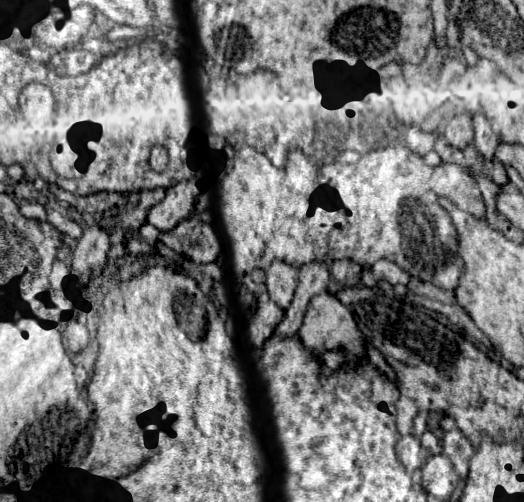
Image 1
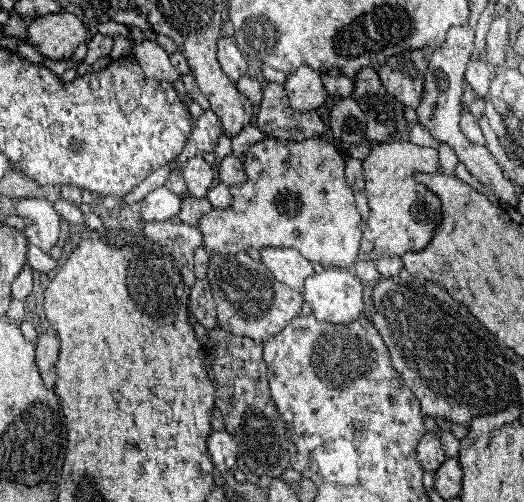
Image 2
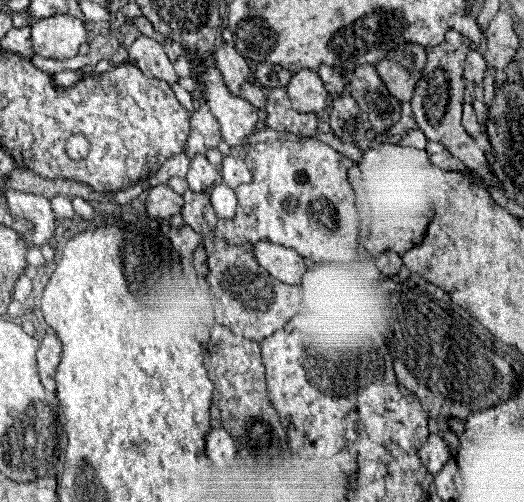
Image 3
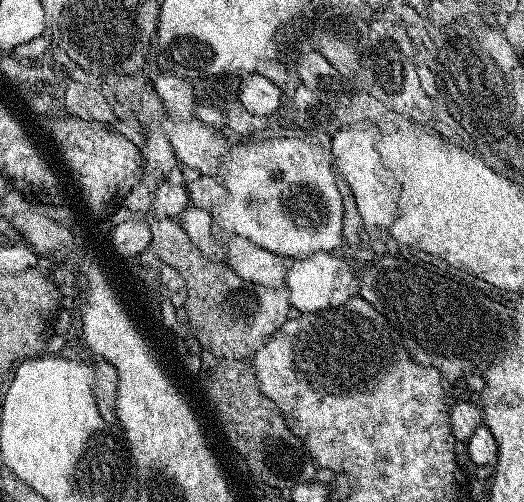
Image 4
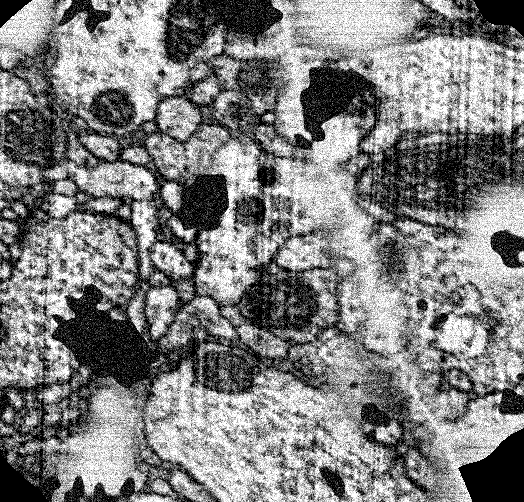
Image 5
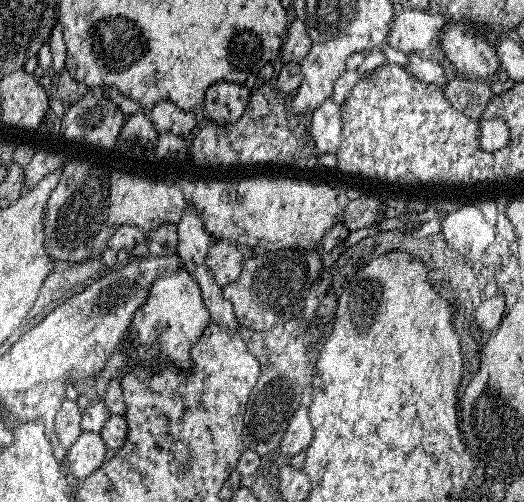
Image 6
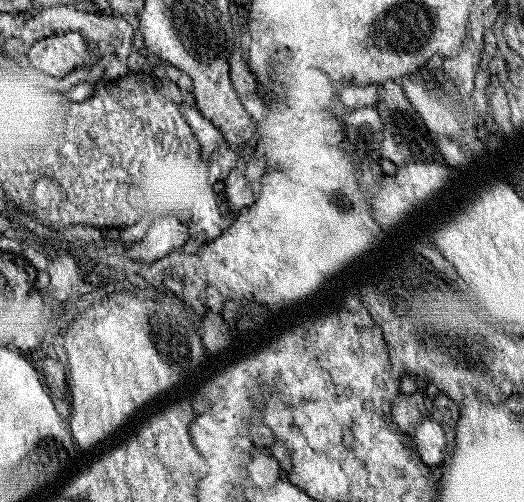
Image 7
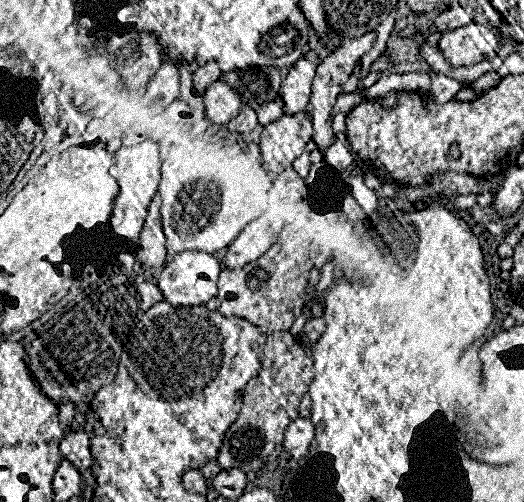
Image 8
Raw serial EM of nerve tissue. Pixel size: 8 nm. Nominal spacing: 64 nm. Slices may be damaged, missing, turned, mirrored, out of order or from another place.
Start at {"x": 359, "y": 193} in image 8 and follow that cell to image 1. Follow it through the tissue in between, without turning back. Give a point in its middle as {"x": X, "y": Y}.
{"x": 166, "y": 216}

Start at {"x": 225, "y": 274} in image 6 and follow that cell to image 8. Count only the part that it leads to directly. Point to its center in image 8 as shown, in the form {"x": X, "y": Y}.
{"x": 255, "y": 239}

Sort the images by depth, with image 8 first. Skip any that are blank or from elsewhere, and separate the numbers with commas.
8, 4, 3, 2, 5, 7, 1, 6

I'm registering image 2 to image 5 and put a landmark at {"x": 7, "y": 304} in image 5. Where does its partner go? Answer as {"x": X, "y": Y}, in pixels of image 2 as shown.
{"x": 51, "y": 95}

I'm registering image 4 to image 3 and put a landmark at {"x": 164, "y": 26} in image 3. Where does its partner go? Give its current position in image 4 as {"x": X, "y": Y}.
{"x": 95, "y": 67}

